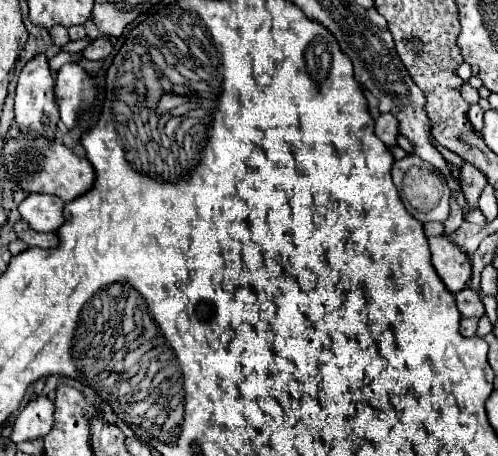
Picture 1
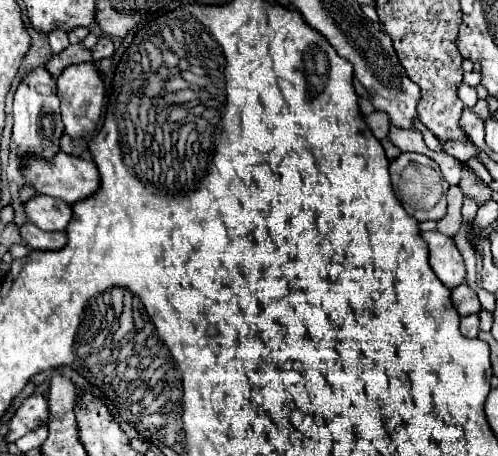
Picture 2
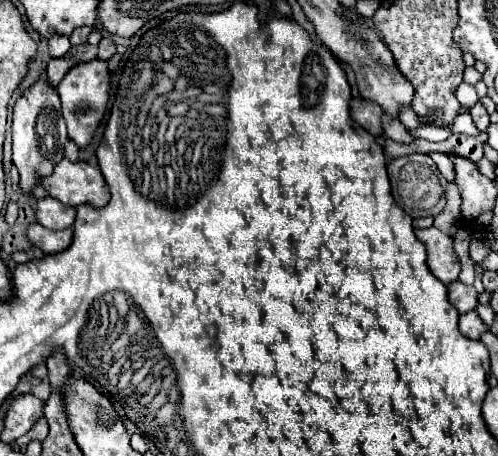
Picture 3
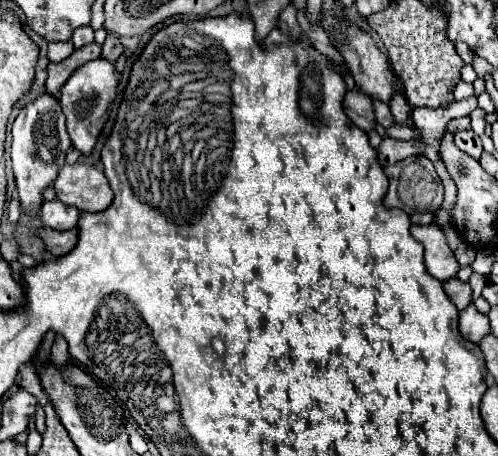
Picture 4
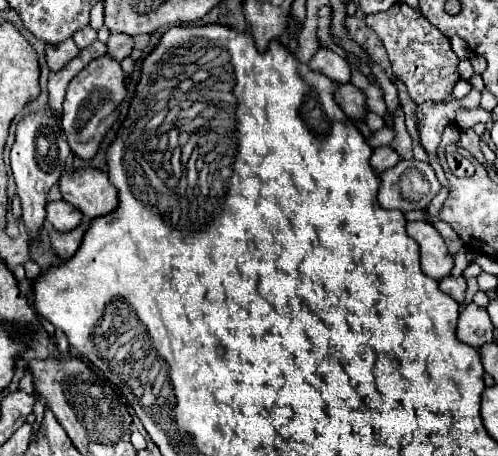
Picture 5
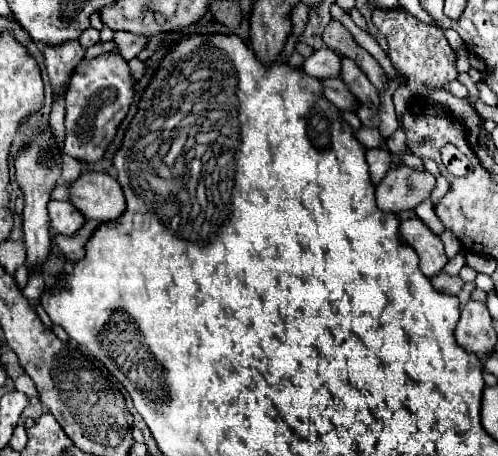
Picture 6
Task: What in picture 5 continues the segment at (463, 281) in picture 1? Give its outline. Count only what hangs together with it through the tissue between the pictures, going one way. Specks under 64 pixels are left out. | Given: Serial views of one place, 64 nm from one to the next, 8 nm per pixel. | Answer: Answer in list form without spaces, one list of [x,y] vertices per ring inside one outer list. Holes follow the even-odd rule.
[[[408,222],[406,232],[420,246],[422,272],[434,280],[442,280],[450,274],[454,260],[446,250],[446,244],[438,230],[428,222]]]

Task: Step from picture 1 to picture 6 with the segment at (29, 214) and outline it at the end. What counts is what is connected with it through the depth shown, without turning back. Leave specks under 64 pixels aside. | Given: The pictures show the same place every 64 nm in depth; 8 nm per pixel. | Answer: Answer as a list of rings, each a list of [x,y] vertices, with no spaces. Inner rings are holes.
[[[50,200],[48,202],[48,212],[50,212],[50,220],[52,220],[54,232],[56,234],[64,234],[64,236],[76,234],[82,228],[84,220],[86,220],[70,202]]]

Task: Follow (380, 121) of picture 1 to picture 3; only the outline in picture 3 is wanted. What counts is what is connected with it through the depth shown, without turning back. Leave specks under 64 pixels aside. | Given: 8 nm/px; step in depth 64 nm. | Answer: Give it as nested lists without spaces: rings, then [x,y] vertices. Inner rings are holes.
[[[352,98],[350,100],[350,116],[352,120],[356,120],[364,130],[368,130],[374,136],[382,134],[382,124],[380,124],[380,116],[382,116],[382,108],[378,104],[374,104],[372,100],[366,98]]]

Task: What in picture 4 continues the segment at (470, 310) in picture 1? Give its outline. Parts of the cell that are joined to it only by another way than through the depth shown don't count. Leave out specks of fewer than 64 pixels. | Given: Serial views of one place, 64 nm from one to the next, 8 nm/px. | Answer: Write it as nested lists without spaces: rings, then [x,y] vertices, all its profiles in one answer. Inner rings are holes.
[[[452,278],[452,280],[446,280],[442,284],[444,292],[448,294],[448,298],[456,304],[458,310],[464,310],[468,304],[470,304],[470,294],[472,294],[472,288],[468,282],[462,282],[458,278]]]

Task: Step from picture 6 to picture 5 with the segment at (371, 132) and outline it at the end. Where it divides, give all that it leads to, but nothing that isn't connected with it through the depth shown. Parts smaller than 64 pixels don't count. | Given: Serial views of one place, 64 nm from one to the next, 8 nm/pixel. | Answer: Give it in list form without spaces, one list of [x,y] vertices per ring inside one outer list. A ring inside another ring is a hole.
[[[382,128],[382,130],[378,130],[378,132],[372,132],[372,136],[366,140],[372,148],[378,148],[378,146],[386,146],[386,144],[390,144],[392,142],[392,138],[394,138],[394,130],[392,128]]]

